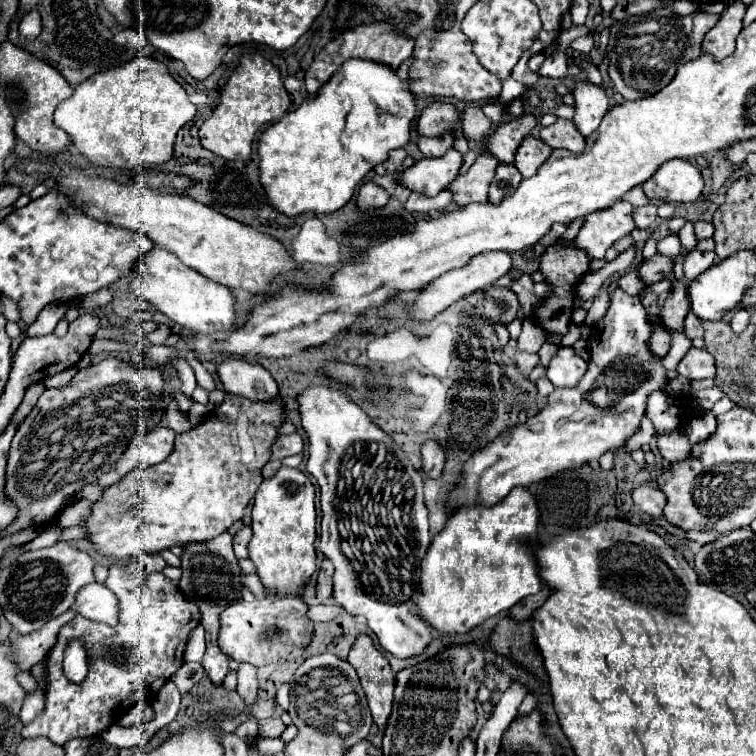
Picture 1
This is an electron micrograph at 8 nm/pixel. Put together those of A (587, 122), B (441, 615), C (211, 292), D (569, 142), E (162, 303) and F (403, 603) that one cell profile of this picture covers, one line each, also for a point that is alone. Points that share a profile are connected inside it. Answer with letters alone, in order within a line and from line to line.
A
B
C E
D
F

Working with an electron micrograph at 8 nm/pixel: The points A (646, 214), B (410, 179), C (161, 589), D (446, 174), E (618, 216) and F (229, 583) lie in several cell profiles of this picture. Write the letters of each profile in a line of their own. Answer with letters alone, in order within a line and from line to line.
A
B D
C
E
F

